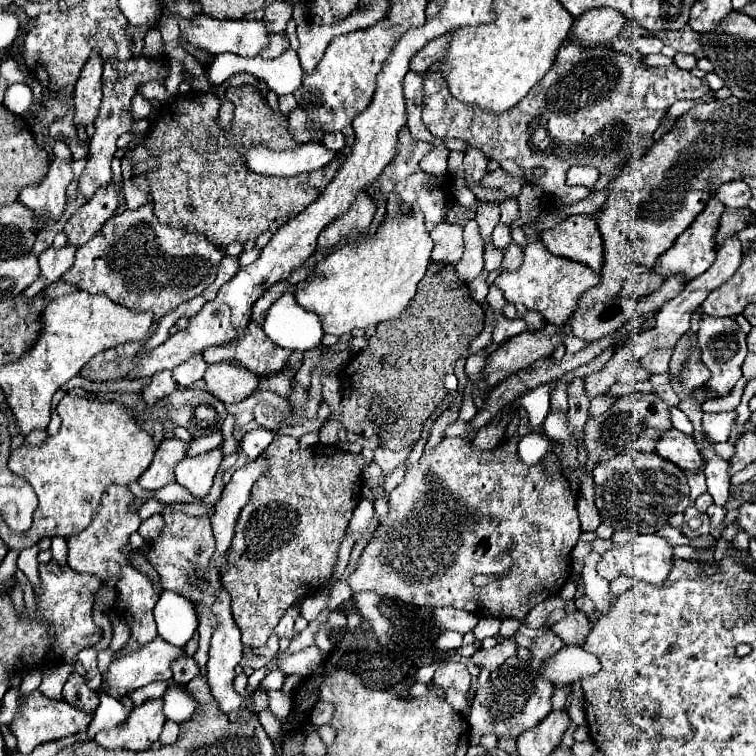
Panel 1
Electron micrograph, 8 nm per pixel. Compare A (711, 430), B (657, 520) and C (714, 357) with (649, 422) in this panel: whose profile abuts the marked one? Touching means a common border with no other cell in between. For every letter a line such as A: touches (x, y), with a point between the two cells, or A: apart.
A: apart
B: touches (624, 453)
C: apart

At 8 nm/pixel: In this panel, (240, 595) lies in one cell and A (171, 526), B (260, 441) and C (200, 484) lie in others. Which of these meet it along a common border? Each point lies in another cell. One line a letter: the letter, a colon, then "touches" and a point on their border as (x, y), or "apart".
A: touches (219, 579)
B: touches (269, 444)
C: apart

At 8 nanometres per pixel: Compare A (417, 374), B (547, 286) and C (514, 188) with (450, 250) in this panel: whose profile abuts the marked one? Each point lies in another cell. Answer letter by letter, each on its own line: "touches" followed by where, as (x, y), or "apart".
A: touches (442, 262)
B: apart
C: apart

